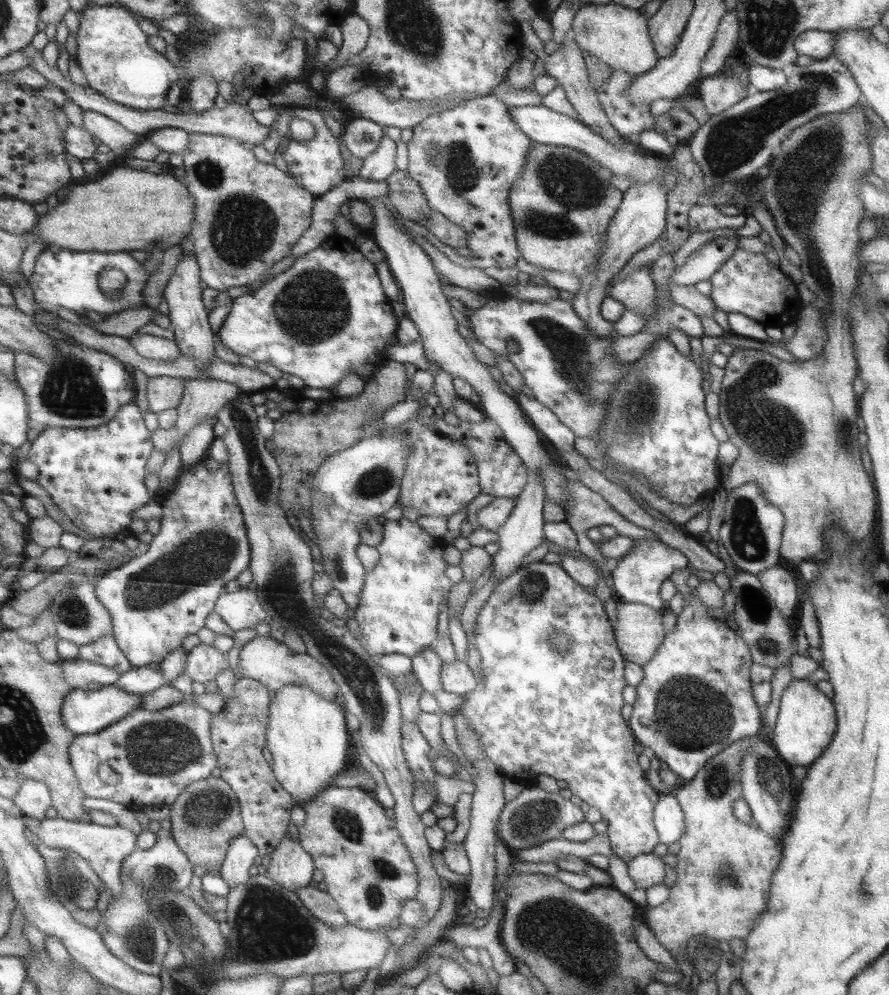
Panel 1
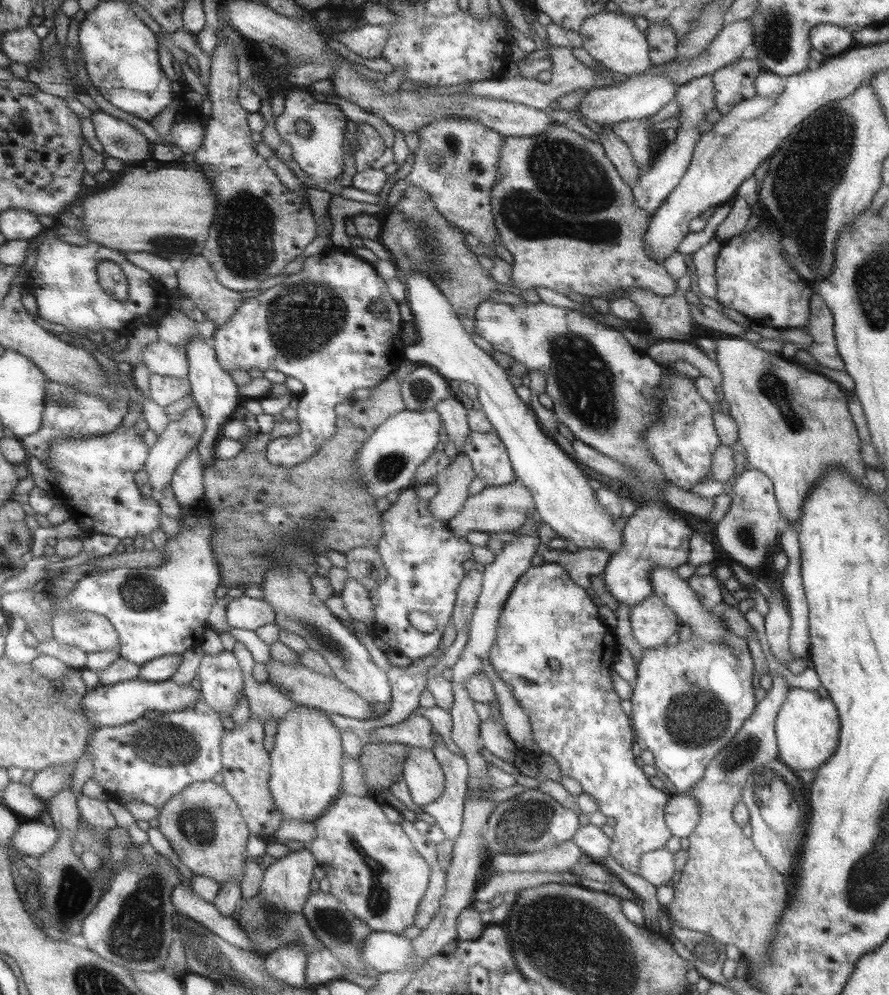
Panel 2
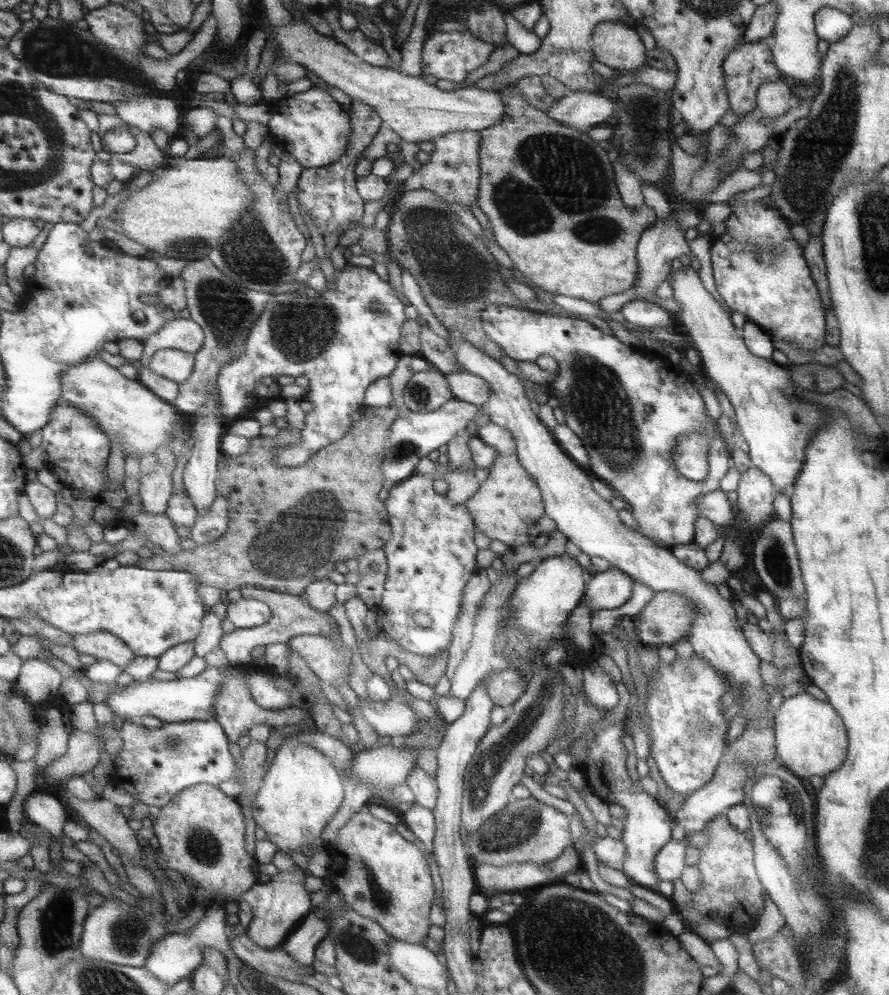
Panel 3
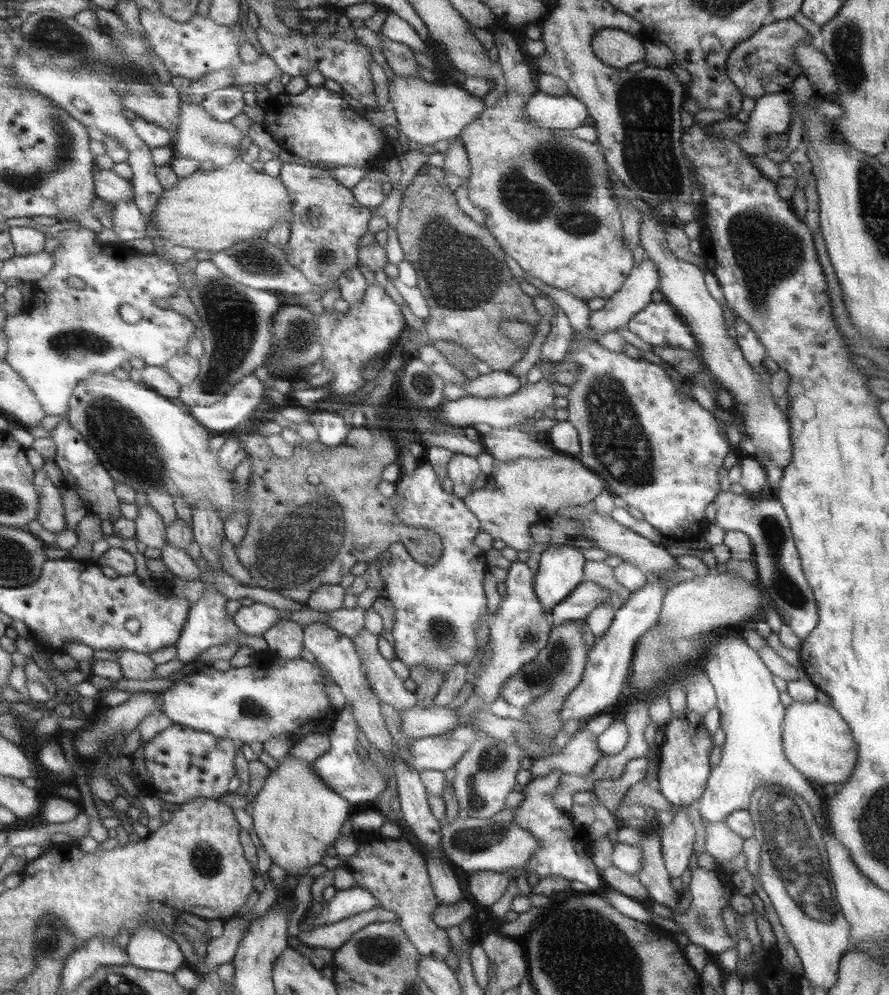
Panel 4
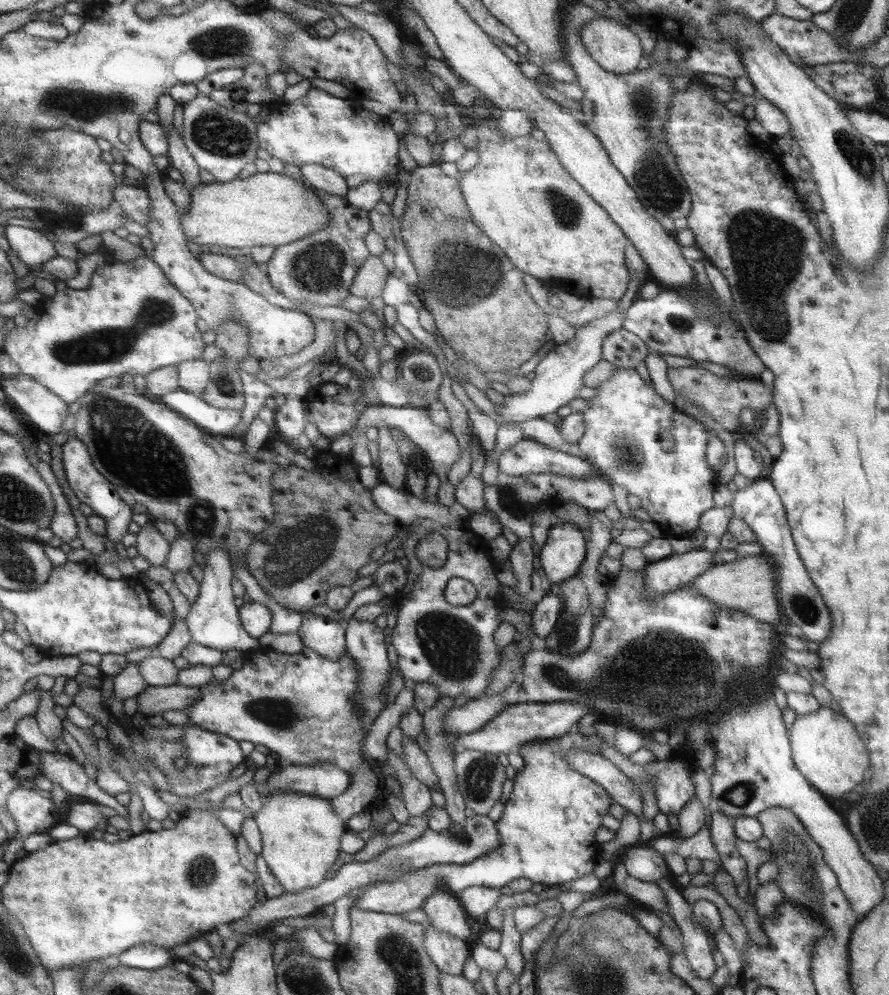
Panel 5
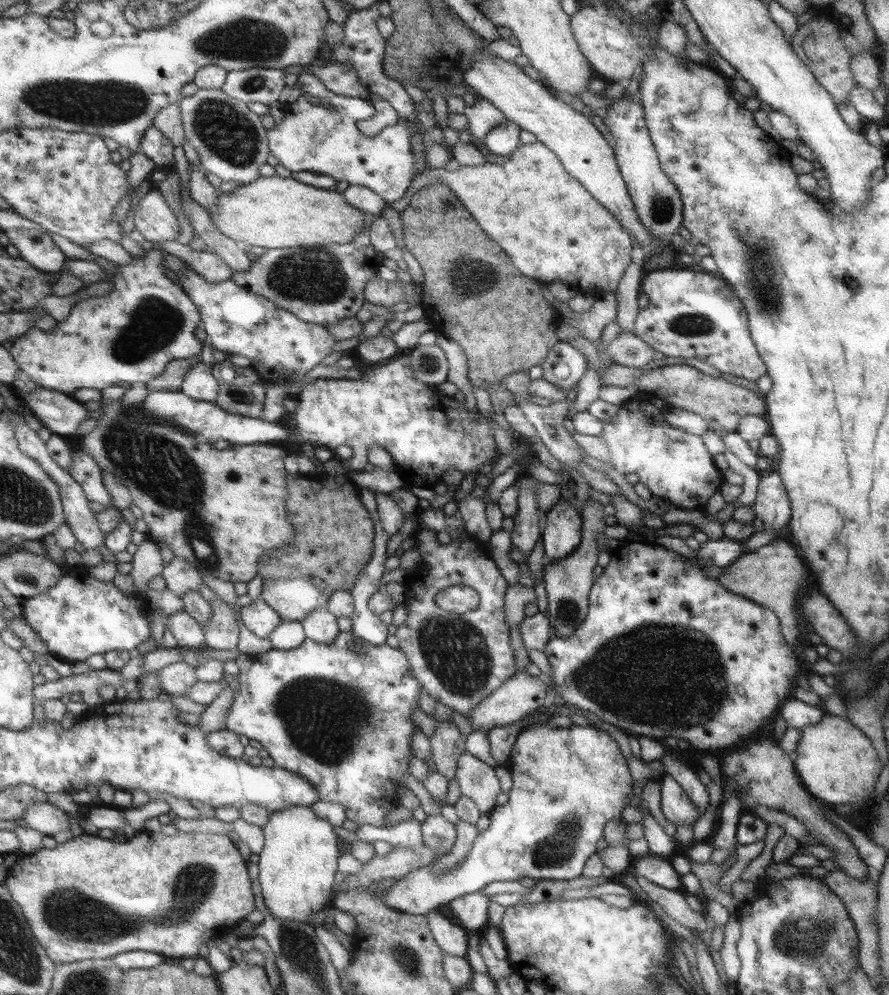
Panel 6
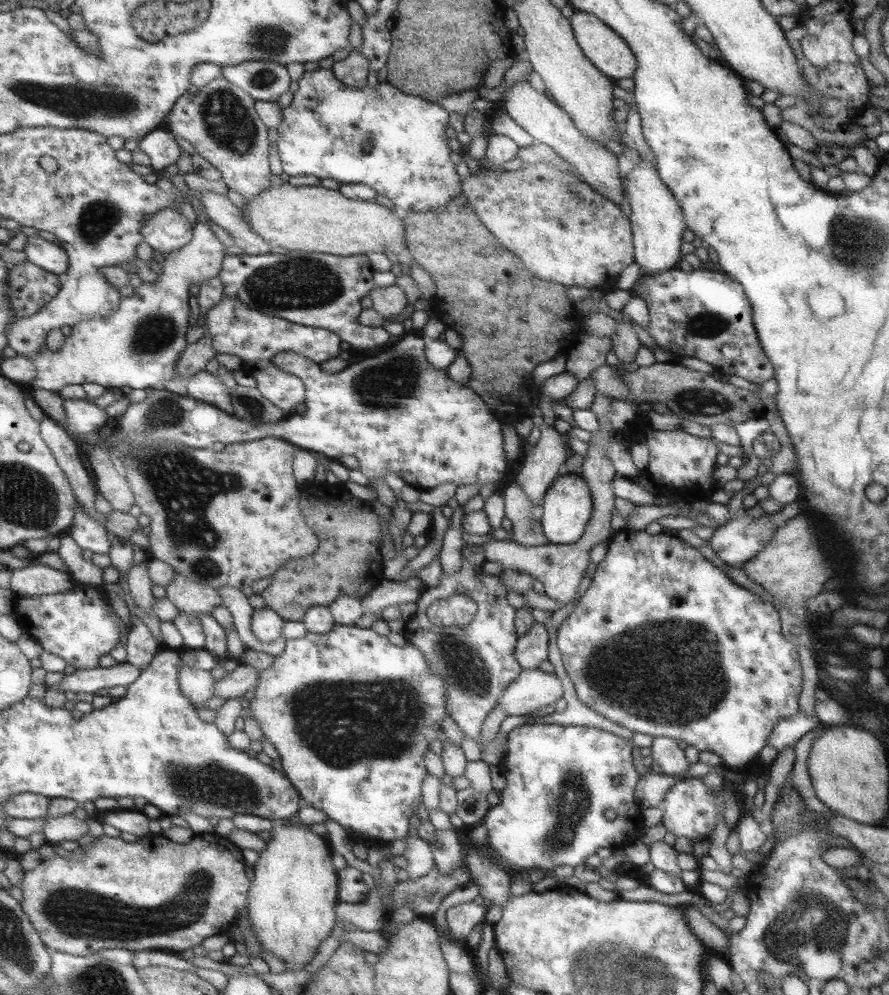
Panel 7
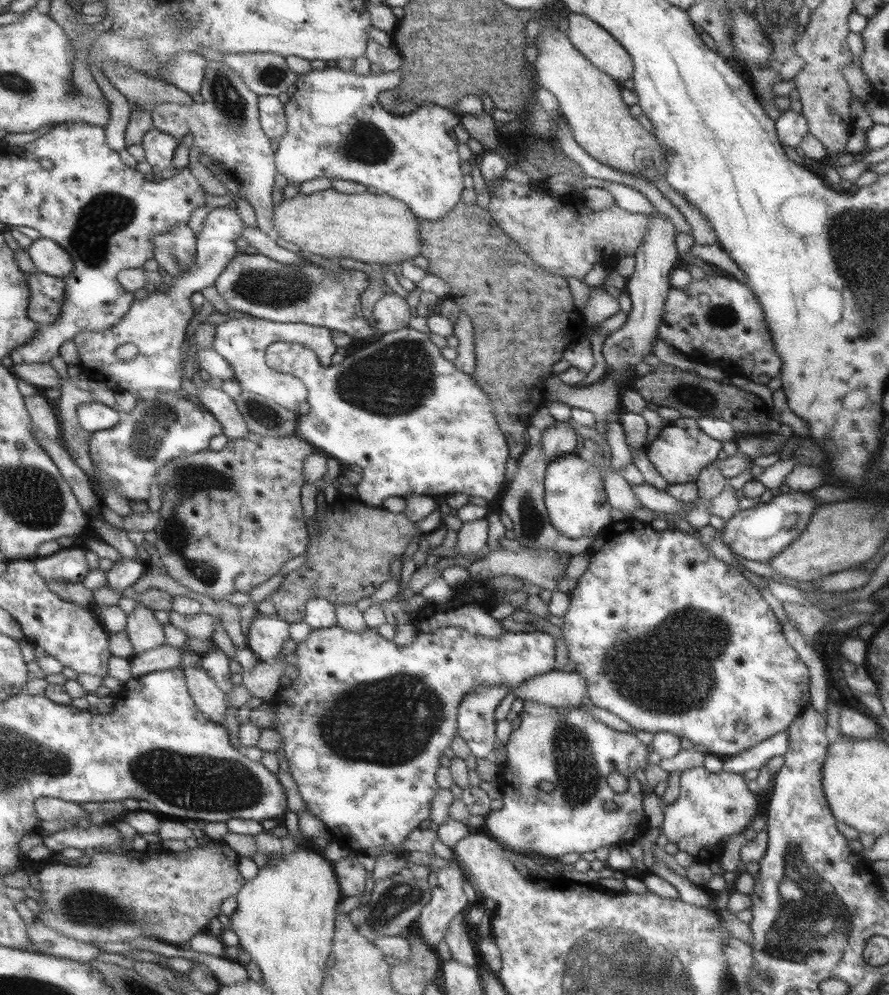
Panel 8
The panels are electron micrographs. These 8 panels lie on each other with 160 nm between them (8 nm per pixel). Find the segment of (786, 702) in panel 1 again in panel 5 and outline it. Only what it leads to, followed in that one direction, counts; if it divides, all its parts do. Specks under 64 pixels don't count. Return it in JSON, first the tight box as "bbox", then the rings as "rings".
{"bbox":[787,707,870,798],"rings":[[[819,707],[815,712],[796,717],[787,734],[795,768],[826,798],[839,798],[851,792],[870,768],[867,747],[853,724],[829,707]]]}

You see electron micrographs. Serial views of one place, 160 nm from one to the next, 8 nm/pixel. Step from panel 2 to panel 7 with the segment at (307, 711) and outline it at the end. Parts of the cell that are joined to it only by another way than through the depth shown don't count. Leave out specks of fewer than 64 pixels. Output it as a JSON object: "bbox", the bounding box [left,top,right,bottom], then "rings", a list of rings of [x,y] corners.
{"bbox":[245,815,339,971],"rings":[[[296,815],[289,819],[272,819],[270,838],[266,841],[266,848],[258,853],[258,860],[253,867],[255,876],[246,892],[245,906],[249,926],[262,950],[282,960],[286,970],[299,971],[306,968],[318,946],[330,935],[336,923],[334,908],[339,902],[338,878],[331,863],[331,848],[327,839],[311,833],[305,827],[291,827],[285,821],[305,825],[298,822]]]}

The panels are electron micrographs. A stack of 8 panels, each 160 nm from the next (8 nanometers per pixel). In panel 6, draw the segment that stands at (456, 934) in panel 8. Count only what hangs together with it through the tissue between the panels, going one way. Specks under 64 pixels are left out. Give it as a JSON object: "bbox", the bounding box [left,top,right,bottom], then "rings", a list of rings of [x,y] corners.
{"bbox":[448,893,490,932],"rings":[[[469,893],[450,900],[448,910],[454,916],[454,921],[467,932],[481,926],[488,926],[487,905],[490,903],[488,896],[481,893]]]}

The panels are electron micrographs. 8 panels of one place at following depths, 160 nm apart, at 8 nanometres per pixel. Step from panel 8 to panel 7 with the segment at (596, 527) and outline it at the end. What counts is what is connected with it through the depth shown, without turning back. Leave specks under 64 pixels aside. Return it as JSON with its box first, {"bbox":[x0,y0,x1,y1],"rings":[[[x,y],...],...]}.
{"bbox":[540,471,593,545],"rings":[[[562,471],[545,491],[541,510],[540,523],[549,543],[564,545],[577,542],[593,510],[593,499],[583,475]]]}

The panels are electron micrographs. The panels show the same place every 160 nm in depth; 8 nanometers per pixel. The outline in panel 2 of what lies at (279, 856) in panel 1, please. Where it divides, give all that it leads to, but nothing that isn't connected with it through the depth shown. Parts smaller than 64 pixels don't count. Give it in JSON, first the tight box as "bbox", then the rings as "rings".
{"bbox":[256,849,316,914],"rings":[[[307,849],[290,851],[263,871],[256,895],[283,914],[301,913],[311,892],[309,884],[316,866],[314,856]]]}

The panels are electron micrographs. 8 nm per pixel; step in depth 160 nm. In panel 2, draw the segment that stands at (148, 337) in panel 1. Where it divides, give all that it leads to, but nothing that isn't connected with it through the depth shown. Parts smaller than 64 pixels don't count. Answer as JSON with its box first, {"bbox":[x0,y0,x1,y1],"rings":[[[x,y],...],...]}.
{"bbox":[142,340,188,379],"rings":[[[162,340],[153,341],[142,350],[142,363],[149,373],[178,379],[188,378],[184,346],[171,346]]]}

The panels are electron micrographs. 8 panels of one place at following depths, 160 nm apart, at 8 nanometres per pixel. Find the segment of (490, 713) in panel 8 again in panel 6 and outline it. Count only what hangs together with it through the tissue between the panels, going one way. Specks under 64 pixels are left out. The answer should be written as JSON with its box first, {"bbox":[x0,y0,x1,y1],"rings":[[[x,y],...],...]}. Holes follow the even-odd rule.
{"bbox":[394,528,515,718],"rings":[[[425,528],[414,533],[417,538],[415,550],[420,554],[421,565],[415,570],[415,574],[409,576],[412,585],[405,588],[404,593],[407,617],[405,622],[397,627],[394,636],[398,640],[398,650],[405,654],[405,660],[409,662],[409,668],[422,686],[423,692],[467,718],[469,712],[515,673],[513,650],[509,646],[509,627],[505,624],[503,610],[506,583],[487,553],[485,541],[477,544],[473,538],[465,541],[460,538],[439,545],[435,540],[436,533]],[[453,585],[465,585],[477,592],[478,606],[475,611],[457,615],[443,611],[435,605],[434,597],[441,590]]]}

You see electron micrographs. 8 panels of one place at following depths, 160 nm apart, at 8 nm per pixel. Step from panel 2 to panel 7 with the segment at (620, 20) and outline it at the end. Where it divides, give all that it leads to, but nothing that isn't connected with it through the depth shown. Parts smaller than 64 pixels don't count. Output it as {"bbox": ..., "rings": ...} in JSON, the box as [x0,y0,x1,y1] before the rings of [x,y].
{"bbox":[569,11,636,82],"rings":[[[574,11],[569,19],[574,39],[579,45],[581,52],[593,66],[597,67],[605,76],[615,82],[620,78],[629,78],[636,67],[636,58],[631,49],[625,44],[625,41],[614,33],[604,22],[601,22],[596,16],[585,12]]]}

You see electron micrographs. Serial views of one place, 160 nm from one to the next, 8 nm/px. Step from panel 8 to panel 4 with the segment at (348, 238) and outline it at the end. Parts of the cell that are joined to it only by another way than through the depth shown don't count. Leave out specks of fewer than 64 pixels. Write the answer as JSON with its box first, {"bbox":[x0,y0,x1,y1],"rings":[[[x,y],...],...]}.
{"bbox":[146,157,292,253],"rings":[[[237,157],[235,161],[221,169],[213,168],[209,172],[196,170],[190,176],[179,178],[175,187],[163,189],[155,205],[152,222],[146,224],[147,239],[152,241],[153,238],[163,238],[169,245],[190,248],[195,252],[219,253],[239,241],[264,238],[270,226],[276,224],[278,220],[289,222],[289,225],[292,221],[292,200],[285,186],[281,184],[278,176],[271,178],[262,170],[253,170]]]}

